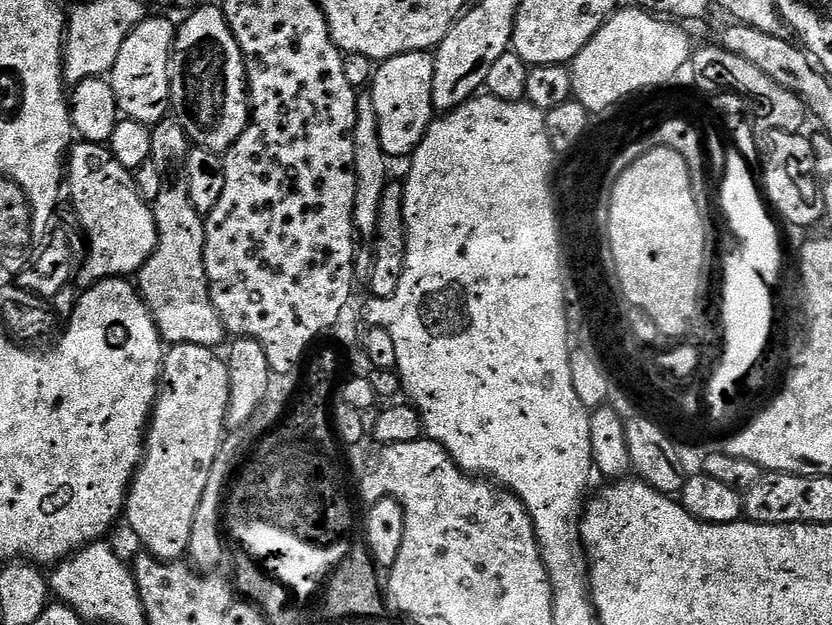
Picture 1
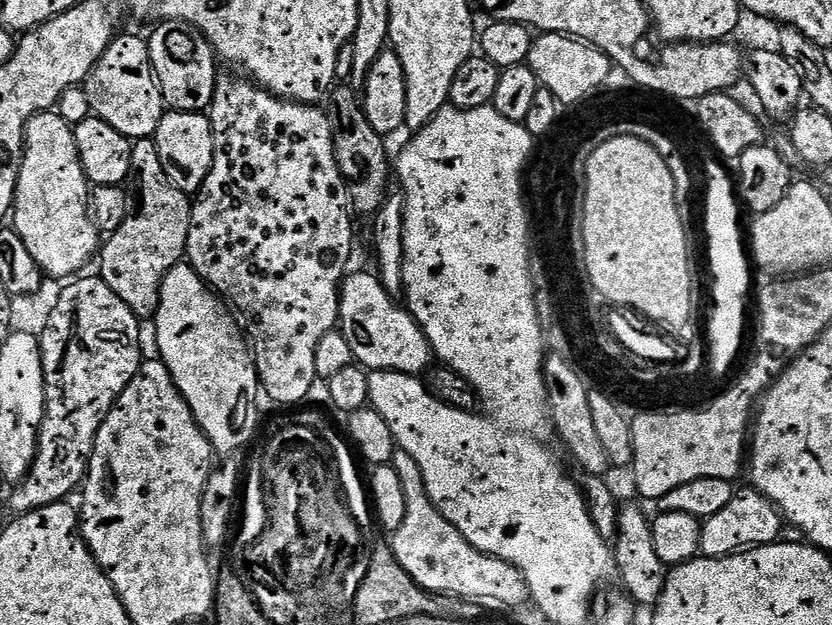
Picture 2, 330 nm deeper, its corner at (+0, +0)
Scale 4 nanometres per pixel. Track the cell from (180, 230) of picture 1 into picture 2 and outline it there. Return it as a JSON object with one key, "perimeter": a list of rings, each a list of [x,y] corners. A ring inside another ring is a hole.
{"perimeter":[[[149,138],[147,140],[138,140],[133,143],[132,146],[132,157],[130,158],[130,170],[132,171],[130,177],[130,184],[136,187],[136,192],[140,197],[135,197],[134,200],[134,211],[126,218],[126,222],[122,222],[122,226],[118,226],[116,232],[111,233],[103,241],[102,247],[98,253],[98,264],[100,260],[100,272],[98,272],[99,279],[106,282],[106,286],[110,286],[110,290],[114,290],[114,294],[118,294],[118,298],[122,298],[122,302],[126,302],[126,306],[130,306],[130,310],[138,317],[141,321],[151,321],[156,315],[158,310],[158,302],[160,301],[160,287],[162,282],[166,278],[166,274],[171,270],[174,265],[181,263],[185,259],[188,251],[188,235],[190,234],[190,218],[192,217],[192,200],[190,199],[189,193],[178,190],[178,186],[174,186],[174,182],[170,182],[170,178],[166,174],[166,170],[162,166],[162,158],[158,158],[158,146],[156,145],[155,139]]]}

